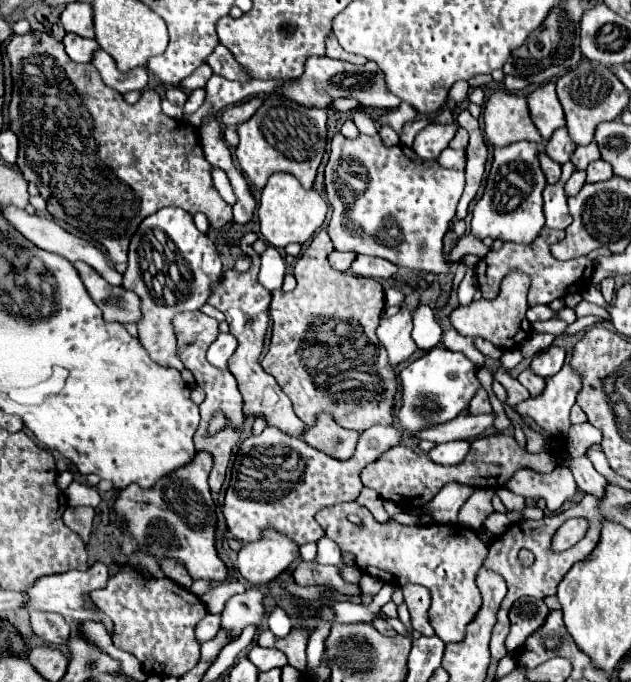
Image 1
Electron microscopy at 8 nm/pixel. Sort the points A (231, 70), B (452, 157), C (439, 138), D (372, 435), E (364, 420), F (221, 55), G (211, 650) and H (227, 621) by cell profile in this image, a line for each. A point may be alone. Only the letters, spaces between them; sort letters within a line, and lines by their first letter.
A F
B
C
D
E
G
H

